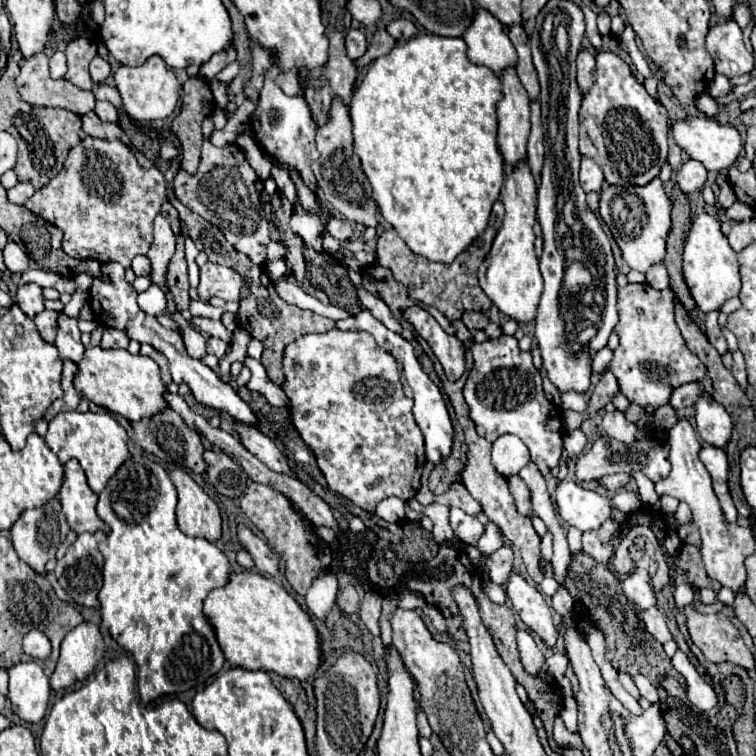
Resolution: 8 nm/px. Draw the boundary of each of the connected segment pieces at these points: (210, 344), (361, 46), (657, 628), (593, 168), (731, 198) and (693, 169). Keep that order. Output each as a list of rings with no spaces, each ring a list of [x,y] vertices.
[[[211,337],[211,339],[207,341],[207,353],[215,355],[215,357],[219,357],[219,359],[227,353],[227,347],[229,347],[229,345],[223,343],[221,339],[213,339],[213,337]]]
[[[351,29],[347,33],[347,39],[345,39],[345,47],[347,47],[347,57],[349,59],[359,59],[365,51],[367,51],[367,41],[365,41],[365,35],[359,31],[359,29]]]
[[[651,607],[651,609],[643,611],[643,613],[641,613],[641,619],[643,619],[647,631],[649,631],[659,643],[665,643],[665,641],[671,639],[671,633],[669,633],[669,629],[667,629],[667,623],[665,623],[663,615],[657,611],[657,607]]]
[[[581,157],[581,185],[583,185],[585,193],[601,191],[601,185],[603,185],[601,167],[589,157]]]
[[[729,183],[721,187],[717,201],[719,201],[719,207],[721,207],[721,209],[729,209],[729,207],[737,201],[737,199],[735,199],[735,193],[733,193],[733,189],[731,189],[731,185],[729,185]]]
[[[689,159],[689,161],[683,163],[683,167],[677,171],[675,181],[677,181],[679,189],[681,189],[685,195],[687,195],[687,193],[693,193],[693,191],[701,189],[703,183],[707,181],[707,169],[705,169],[699,161]]]

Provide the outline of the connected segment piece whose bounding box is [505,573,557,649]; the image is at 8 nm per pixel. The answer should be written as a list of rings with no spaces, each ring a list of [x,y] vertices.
[[[511,573],[511,579],[507,581],[505,591],[513,603],[513,609],[523,619],[523,623],[535,635],[539,635],[539,639],[545,643],[547,649],[553,649],[557,643],[557,631],[553,625],[551,611],[543,599],[543,595],[537,591],[537,587],[529,585],[517,573]]]

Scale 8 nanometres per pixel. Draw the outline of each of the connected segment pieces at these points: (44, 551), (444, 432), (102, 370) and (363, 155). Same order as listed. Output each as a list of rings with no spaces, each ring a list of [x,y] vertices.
[[[53,497],[45,505],[35,507],[35,509],[25,509],[19,515],[19,519],[15,521],[15,525],[11,527],[11,541],[13,541],[13,547],[15,547],[17,555],[19,555],[19,559],[23,559],[25,563],[29,563],[35,571],[45,573],[47,559],[55,557],[57,545],[65,539],[67,533],[69,533],[69,525],[67,525],[65,513],[61,509],[59,499]]]
[[[363,309],[359,315],[351,317],[351,319],[345,319],[345,321],[339,321],[337,323],[339,329],[345,329],[345,331],[367,331],[375,337],[375,341],[389,353],[395,355],[399,363],[399,369],[401,369],[401,381],[403,381],[403,389],[405,389],[405,395],[411,395],[415,405],[413,405],[413,415],[415,415],[415,421],[419,425],[419,429],[423,431],[423,437],[425,437],[425,453],[427,453],[427,459],[435,465],[441,465],[447,457],[451,457],[451,449],[453,449],[453,425],[451,425],[451,419],[449,419],[449,413],[447,413],[447,407],[445,407],[445,401],[441,397],[441,391],[439,387],[427,377],[427,373],[421,369],[415,353],[413,353],[413,345],[403,339],[401,335],[389,331],[381,321],[377,321],[367,309]]]
[[[87,347],[83,363],[77,365],[79,375],[75,377],[75,389],[99,407],[109,409],[127,421],[149,419],[169,407],[165,401],[167,387],[161,381],[159,365],[151,357],[131,355],[125,349],[107,351],[101,347]]]
[[[421,33],[411,37],[405,43],[395,45],[387,55],[379,57],[371,63],[367,75],[357,85],[351,101],[349,101],[349,115],[353,121],[353,135],[355,135],[355,153],[361,159],[361,167],[373,187],[375,201],[379,203],[381,215],[395,227],[401,239],[409,245],[409,249],[417,255],[423,255],[429,261],[437,263],[451,263],[467,245],[471,245],[487,227],[487,219],[491,215],[491,207],[499,197],[505,173],[503,173],[503,159],[497,151],[497,103],[503,99],[501,81],[491,73],[487,67],[479,67],[467,59],[467,43],[455,37],[439,37]]]

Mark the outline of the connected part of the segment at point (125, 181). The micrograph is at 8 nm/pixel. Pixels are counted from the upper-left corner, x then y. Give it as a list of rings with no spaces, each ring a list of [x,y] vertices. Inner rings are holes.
[[[85,137],[69,151],[65,165],[57,177],[35,191],[33,197],[25,201],[25,207],[63,231],[63,251],[67,257],[95,259],[99,263],[115,261],[129,269],[135,251],[149,251],[153,239],[153,219],[159,215],[165,201],[165,177],[157,167],[143,169],[137,163],[133,151],[119,139],[107,141]]]

